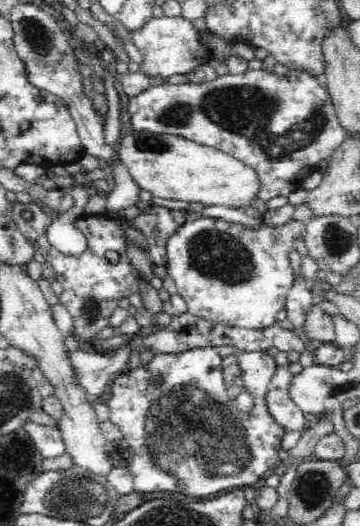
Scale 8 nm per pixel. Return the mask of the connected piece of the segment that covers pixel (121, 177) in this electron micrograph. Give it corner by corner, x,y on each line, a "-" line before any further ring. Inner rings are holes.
119,162
117,168
112,170
116,186
110,193
104,194
106,197
106,211
118,213
124,208
136,206
140,200
140,188
131,178
125,166

